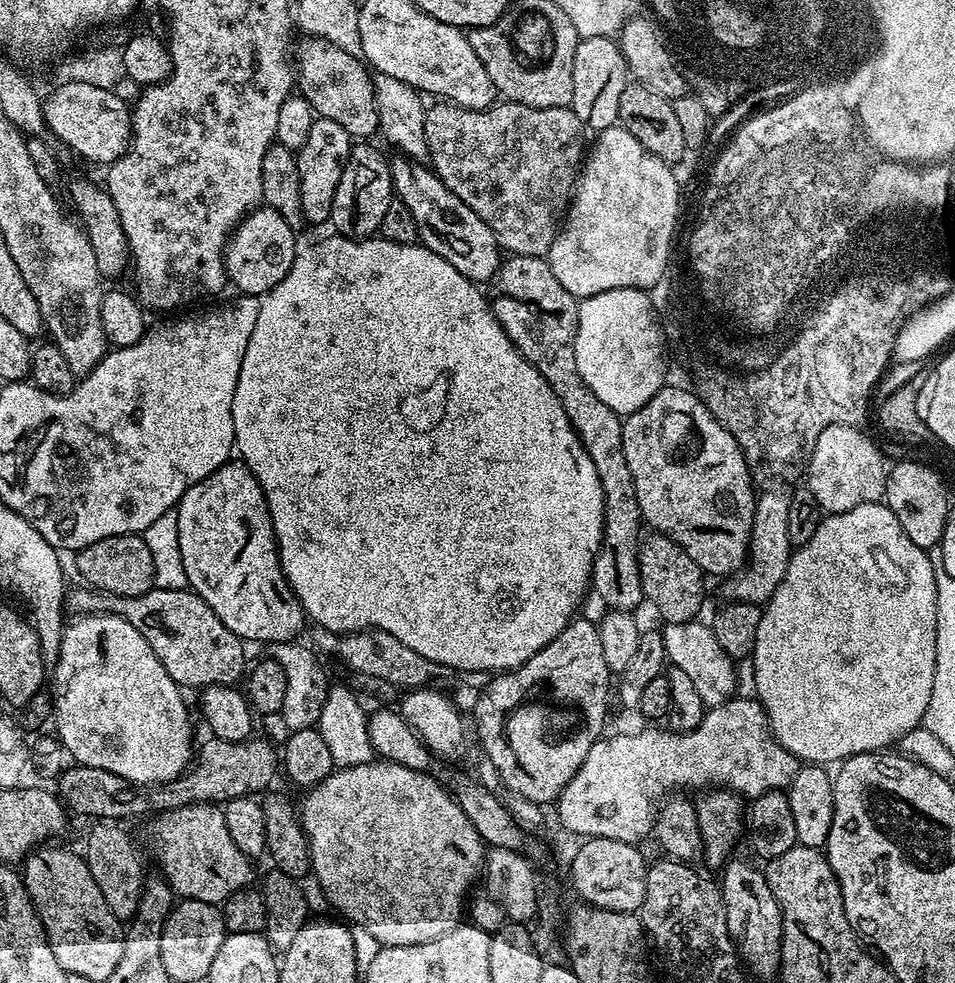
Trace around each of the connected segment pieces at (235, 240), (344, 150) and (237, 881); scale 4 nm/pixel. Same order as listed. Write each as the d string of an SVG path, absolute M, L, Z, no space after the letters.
M261 206L248 213L229 236L228 246L224 249L224 270L231 287L233 284L237 288L235 291L245 296L263 297L265 292L278 286L278 282L290 274L290 266L294 266L298 251L296 236L278 210Z
M325 116L313 119L310 138L306 138L306 146L302 146L296 153L298 178L302 182L302 214L309 225L327 225L331 221L334 190L338 190L338 182L342 182L342 170L353 143L354 137L342 126L338 126L338 122Z
M215 803L184 805L161 812L152 821L148 828L152 852L164 871L161 872L163 879L168 881L177 897L219 905L230 894L253 883L253 861L234 846L230 830L226 830L223 807Z

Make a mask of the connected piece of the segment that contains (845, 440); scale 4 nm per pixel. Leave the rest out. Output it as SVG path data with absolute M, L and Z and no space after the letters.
M831 424L822 430L806 462L806 487L814 494L823 513L845 513L862 504L879 503L888 484L885 462L873 440L857 425Z

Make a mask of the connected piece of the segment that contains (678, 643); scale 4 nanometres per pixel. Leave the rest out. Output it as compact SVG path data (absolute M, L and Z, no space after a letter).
M692 619L684 624L667 624L662 628L664 637L664 655L671 667L682 670L694 681L694 690L702 698L709 709L730 700L736 690L736 664L728 656L722 646L718 646L718 638L714 638L711 627L707 623L699 624L699 619Z

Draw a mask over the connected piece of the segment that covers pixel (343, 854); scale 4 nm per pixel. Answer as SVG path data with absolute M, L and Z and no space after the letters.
M377 759L373 763L362 766L336 768L321 784L313 784L303 795L304 801L298 804L298 815L300 825L304 828L310 846L311 875L316 876L321 890L324 891L325 898L341 912L339 915L345 921L351 922L355 927L372 934L385 948L390 946L418 946L422 942L437 940L442 938L442 934L453 932L456 925L461 923L466 912L466 901L469 899L468 891L471 890L472 883L476 879L478 881L481 879L482 869L485 867L486 845L478 834L478 830L474 830L474 826L466 818L459 800L435 776Z

